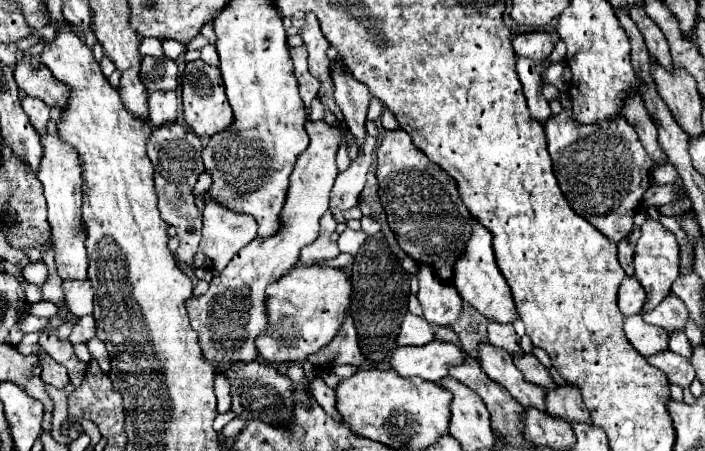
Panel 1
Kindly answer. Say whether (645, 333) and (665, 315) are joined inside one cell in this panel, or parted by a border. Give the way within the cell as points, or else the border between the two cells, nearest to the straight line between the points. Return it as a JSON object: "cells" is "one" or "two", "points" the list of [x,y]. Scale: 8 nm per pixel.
{"cells":"two","points":[[642,312],[642,316],[644,317],[645,321],[648,321],[648,324],[661,326],[662,328],[664,328],[665,333],[669,337]]}

